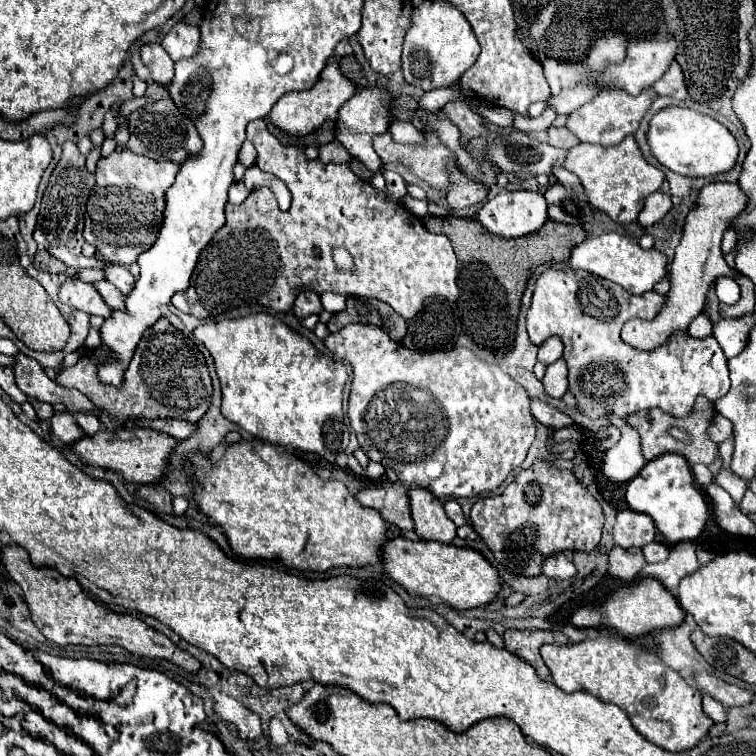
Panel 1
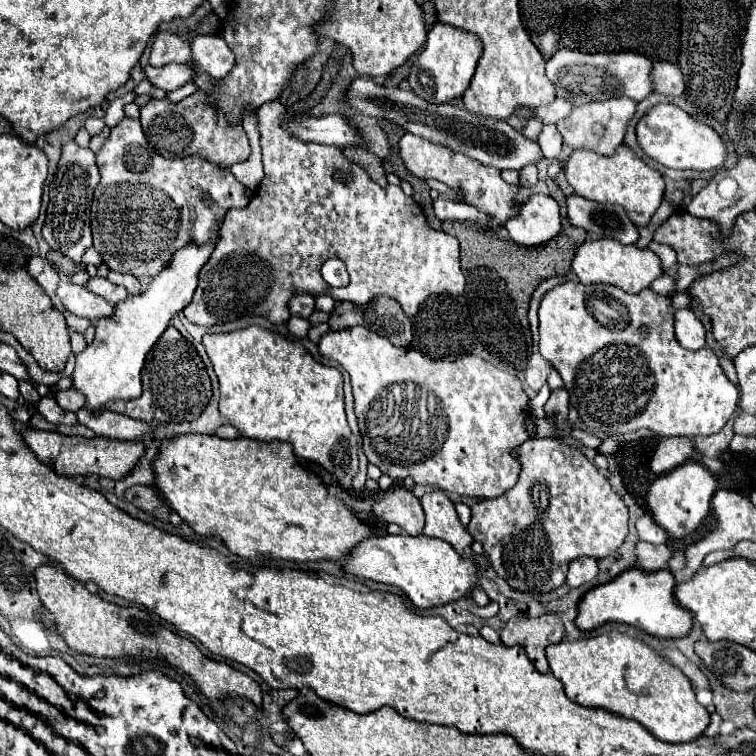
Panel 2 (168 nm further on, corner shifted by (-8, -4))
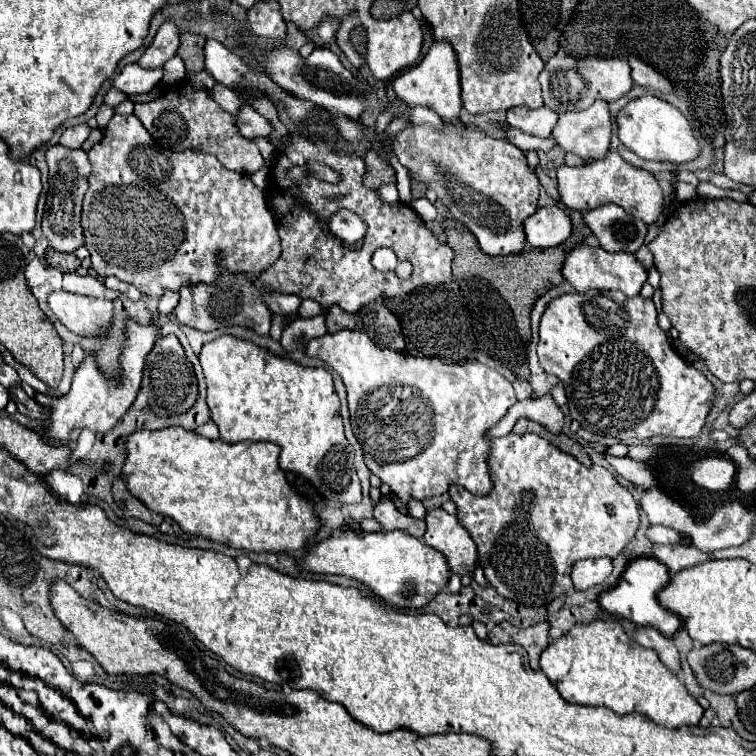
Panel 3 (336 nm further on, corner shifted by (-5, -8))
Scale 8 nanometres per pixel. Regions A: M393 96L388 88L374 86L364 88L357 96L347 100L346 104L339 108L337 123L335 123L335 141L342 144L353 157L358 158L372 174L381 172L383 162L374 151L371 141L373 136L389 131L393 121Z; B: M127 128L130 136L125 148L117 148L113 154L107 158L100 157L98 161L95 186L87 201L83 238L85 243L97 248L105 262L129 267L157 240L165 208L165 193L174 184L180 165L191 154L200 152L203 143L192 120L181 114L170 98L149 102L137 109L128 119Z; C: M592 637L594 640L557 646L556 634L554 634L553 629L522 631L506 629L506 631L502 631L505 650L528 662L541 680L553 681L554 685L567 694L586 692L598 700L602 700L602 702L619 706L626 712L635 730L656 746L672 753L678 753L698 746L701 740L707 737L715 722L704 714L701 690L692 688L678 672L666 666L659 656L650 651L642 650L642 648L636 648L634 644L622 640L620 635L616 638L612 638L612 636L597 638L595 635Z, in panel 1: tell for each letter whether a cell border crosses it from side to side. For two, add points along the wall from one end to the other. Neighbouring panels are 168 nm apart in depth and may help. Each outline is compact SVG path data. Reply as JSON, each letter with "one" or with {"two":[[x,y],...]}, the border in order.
{"A":"one","B":{"two":[[124,148],[138,155],[156,160],[168,159],[179,165]]},"C":{"two":[[556,644],[545,643],[539,649],[541,658],[549,670],[550,679]]}}

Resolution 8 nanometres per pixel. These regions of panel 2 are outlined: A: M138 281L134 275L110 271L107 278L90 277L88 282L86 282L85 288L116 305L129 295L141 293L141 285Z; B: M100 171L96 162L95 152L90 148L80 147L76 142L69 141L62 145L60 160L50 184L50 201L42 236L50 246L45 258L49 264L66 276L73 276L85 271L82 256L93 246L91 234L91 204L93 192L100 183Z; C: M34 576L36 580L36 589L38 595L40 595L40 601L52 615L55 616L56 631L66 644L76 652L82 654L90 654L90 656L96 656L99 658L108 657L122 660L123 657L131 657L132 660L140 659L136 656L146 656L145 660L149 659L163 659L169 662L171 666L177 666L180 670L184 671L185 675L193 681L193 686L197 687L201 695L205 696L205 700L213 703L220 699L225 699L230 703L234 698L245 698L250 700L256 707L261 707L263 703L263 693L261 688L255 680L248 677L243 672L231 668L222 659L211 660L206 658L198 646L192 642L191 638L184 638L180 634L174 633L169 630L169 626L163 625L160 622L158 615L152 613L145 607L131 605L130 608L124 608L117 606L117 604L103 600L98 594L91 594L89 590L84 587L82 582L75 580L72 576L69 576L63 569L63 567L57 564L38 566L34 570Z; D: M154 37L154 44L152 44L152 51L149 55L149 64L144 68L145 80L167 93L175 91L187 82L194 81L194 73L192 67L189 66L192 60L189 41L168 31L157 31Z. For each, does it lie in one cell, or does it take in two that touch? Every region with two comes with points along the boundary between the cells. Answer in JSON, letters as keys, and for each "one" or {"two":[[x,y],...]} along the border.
{"A":{"two":[[107,278],[114,284],[122,286],[129,294]]},"B":{"two":[[51,249],[57,250],[75,263],[81,264]]},"C":"one","D":{"two":[[149,64],[154,66],[166,65],[171,62],[188,64]]}}

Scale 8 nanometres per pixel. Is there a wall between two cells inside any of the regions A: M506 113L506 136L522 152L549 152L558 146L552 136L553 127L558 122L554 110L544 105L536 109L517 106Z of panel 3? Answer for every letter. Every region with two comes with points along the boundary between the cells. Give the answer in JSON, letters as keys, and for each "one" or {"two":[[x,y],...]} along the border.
{"A":{"two":[[507,127],[513,127],[533,136],[546,137],[549,134],[551,135]]}}

